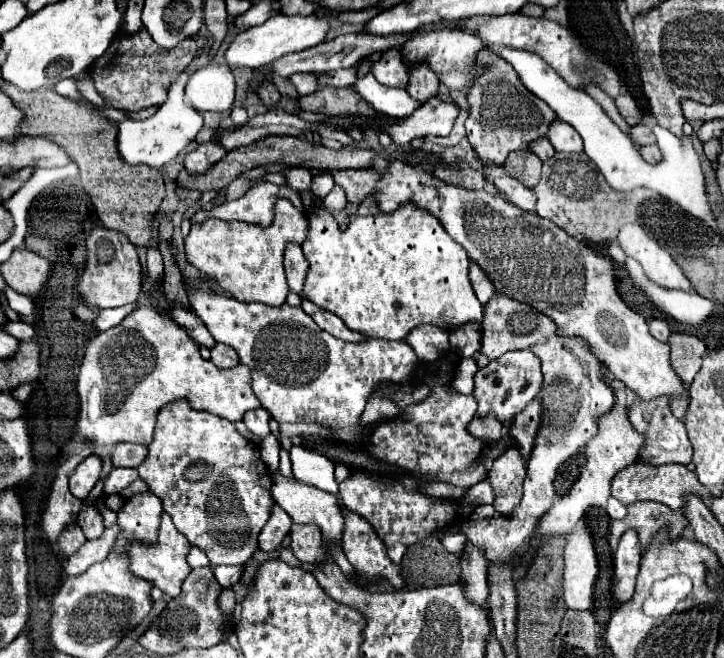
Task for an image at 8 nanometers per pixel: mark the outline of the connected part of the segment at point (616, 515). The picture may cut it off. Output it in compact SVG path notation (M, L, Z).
M616 498L608 500L608 508L606 510L608 510L608 514L610 514L612 520L622 520L626 516L626 506L622 502L618 502Z

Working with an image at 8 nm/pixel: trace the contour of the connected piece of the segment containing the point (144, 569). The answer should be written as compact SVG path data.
M162 514L162 522L160 522L160 530L158 530L156 542L154 544L130 542L126 554L128 554L128 562L130 562L132 574L136 574L138 578L144 578L152 586L160 588L166 596L176 598L180 594L184 578L192 572L192 568L186 562L188 552L190 552L190 544L186 542L186 538L176 530L176 526L172 526L172 520L168 518L168 514Z

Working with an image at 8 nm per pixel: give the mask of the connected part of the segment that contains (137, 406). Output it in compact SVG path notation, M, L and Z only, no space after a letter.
M140 302L132 314L128 314L118 326L100 332L90 338L86 344L86 354L78 374L78 396L80 396L80 416L78 416L78 438L74 446L92 442L94 446L118 444L118 442L136 442L148 446L152 440L156 414L164 404L186 400L194 410L206 410L230 422L242 420L244 412L258 408L260 400L250 388L250 370L244 364L238 364L228 370L216 368L210 360L200 356L200 348L188 338L186 330L170 322L166 316L160 316L152 310L150 304Z

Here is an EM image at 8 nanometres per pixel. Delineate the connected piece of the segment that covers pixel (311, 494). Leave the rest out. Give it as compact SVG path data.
M274 474L272 496L288 512L288 516L296 524L316 524L316 526L320 526L328 552L330 552L330 542L332 540L336 540L340 544L340 536L342 536L342 530L344 530L344 518L342 518L342 512L338 508L336 496L332 496L330 492L318 490L316 486L308 486L308 484L300 482L298 478L286 478L282 474Z

